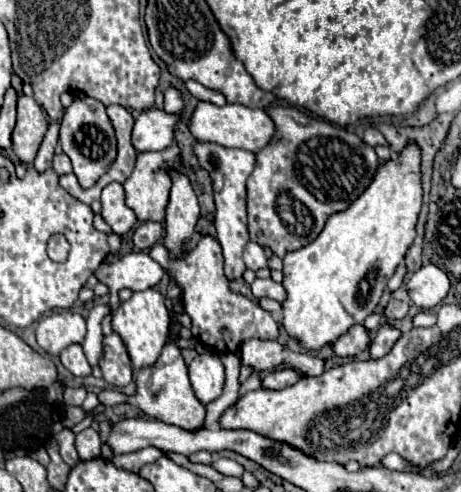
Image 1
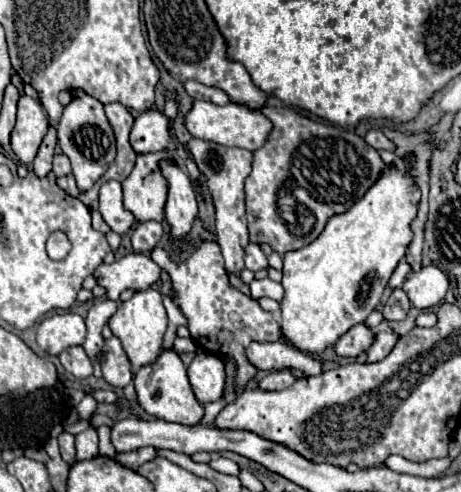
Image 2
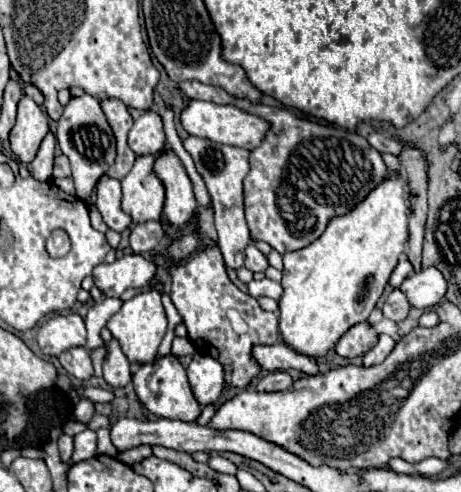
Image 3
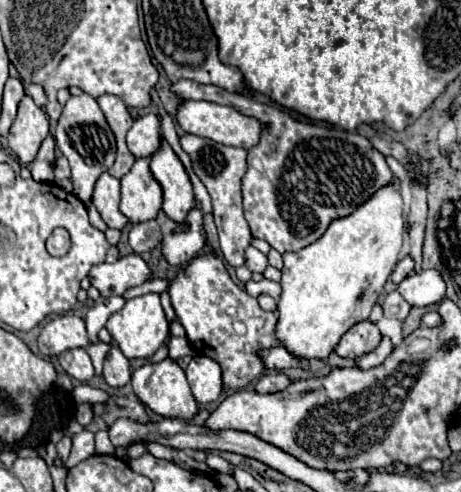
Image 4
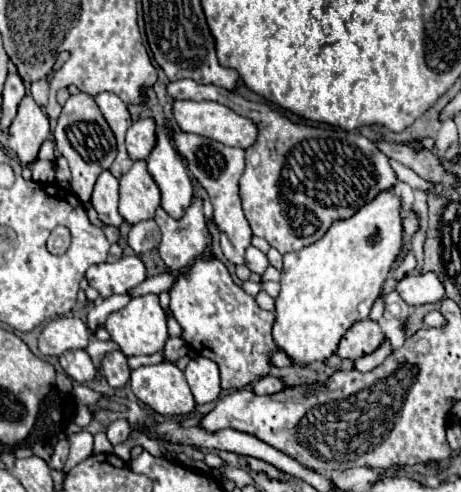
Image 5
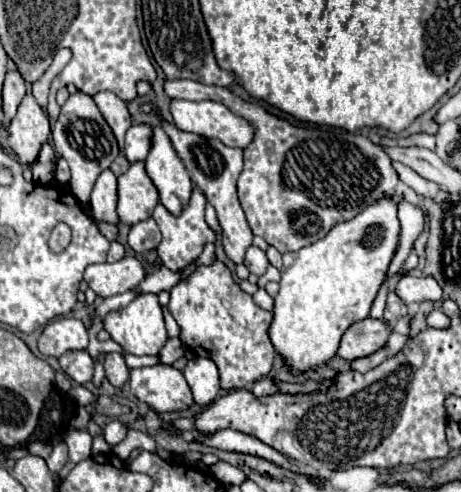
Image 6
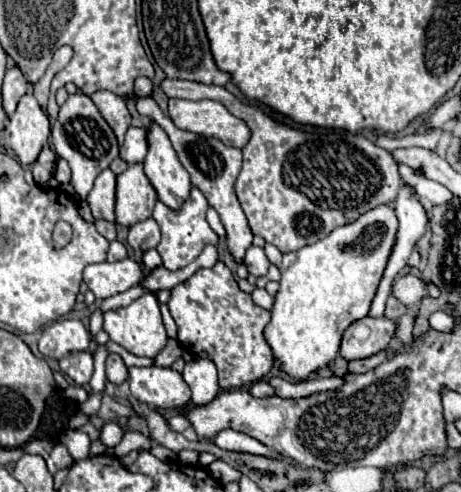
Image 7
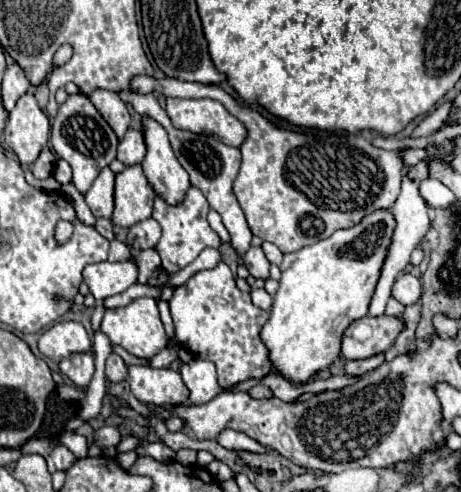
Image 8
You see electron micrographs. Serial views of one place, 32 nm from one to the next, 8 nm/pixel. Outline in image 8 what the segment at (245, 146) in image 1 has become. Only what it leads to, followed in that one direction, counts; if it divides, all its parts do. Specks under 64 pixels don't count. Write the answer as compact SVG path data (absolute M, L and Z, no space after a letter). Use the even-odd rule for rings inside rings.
M166 98L168 118L180 130L210 134L228 146L240 146L246 138L244 124L218 100L210 98Z

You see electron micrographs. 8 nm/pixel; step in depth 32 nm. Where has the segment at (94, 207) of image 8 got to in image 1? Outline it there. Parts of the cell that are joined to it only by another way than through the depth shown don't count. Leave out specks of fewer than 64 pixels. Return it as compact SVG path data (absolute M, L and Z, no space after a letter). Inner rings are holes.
M110 182L108 186L104 186L102 196L102 218L110 224L110 228L116 234L126 234L128 230L134 228L136 224L136 214L126 206L124 202L124 188L118 182Z

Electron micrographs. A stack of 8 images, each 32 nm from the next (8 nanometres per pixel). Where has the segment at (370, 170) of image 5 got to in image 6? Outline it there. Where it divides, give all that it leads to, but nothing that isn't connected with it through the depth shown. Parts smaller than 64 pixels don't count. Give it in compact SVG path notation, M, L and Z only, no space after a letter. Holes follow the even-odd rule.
M166 80L164 90L170 98L184 100L216 100L222 102L236 116L248 120L254 128L254 140L244 148L244 170L238 178L238 198L248 224L256 236L262 236L268 244L276 246L282 254L300 250L308 244L324 238L334 224L352 220L370 204L382 198L394 198L398 186L398 174L392 166L390 156L378 144L372 144L362 134L348 134L344 130L318 130L318 128L298 128L286 120L266 112L260 104L244 102L234 96L228 88L206 86L194 80Z

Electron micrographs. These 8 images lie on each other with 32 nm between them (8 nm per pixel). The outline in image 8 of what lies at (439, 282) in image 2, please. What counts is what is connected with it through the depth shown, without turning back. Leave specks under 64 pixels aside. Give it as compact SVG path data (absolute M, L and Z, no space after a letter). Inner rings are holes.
M400 274L398 278L396 278L396 282L394 282L394 286L392 286L392 296L400 302L400 304L404 304L404 306L408 306L408 304L414 304L414 302L418 302L420 300L420 296L422 296L422 284L420 284L420 280L416 278L416 276L412 276L412 274Z

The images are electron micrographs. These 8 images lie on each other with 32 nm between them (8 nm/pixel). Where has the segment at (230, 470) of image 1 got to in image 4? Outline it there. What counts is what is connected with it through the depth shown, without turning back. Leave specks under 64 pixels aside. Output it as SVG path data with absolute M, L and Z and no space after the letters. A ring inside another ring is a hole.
M208 454L208 456L206 456L206 464L208 464L212 470L216 470L216 472L230 472L230 470L232 470L232 466L230 466L224 458L220 458L218 454Z

